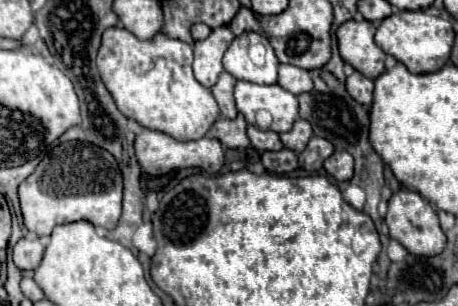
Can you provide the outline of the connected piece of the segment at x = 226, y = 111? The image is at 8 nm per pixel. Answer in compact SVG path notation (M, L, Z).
M223 71L219 75L219 81L211 87L211 93L221 109L221 115L227 119L233 119L237 115L237 107L235 107L235 99L233 99L233 87L235 87L235 77L229 75L227 71Z

